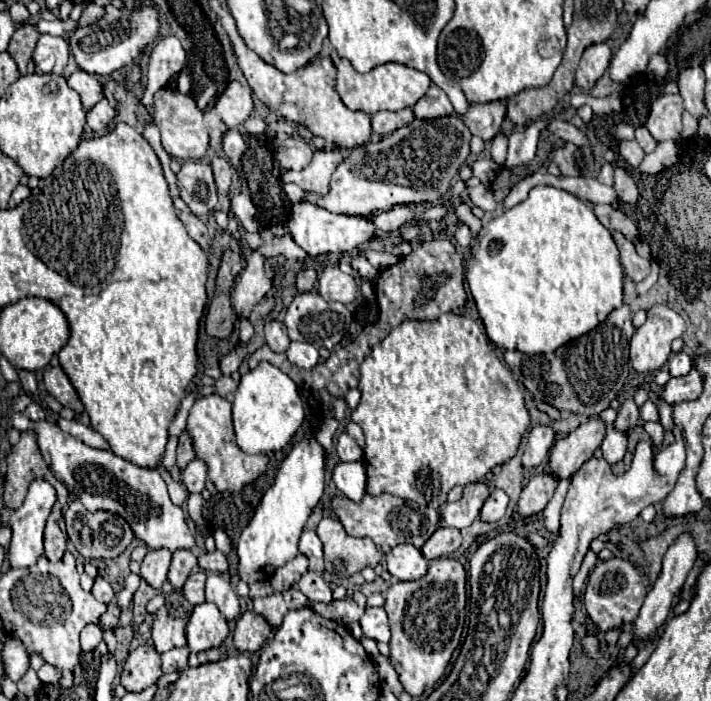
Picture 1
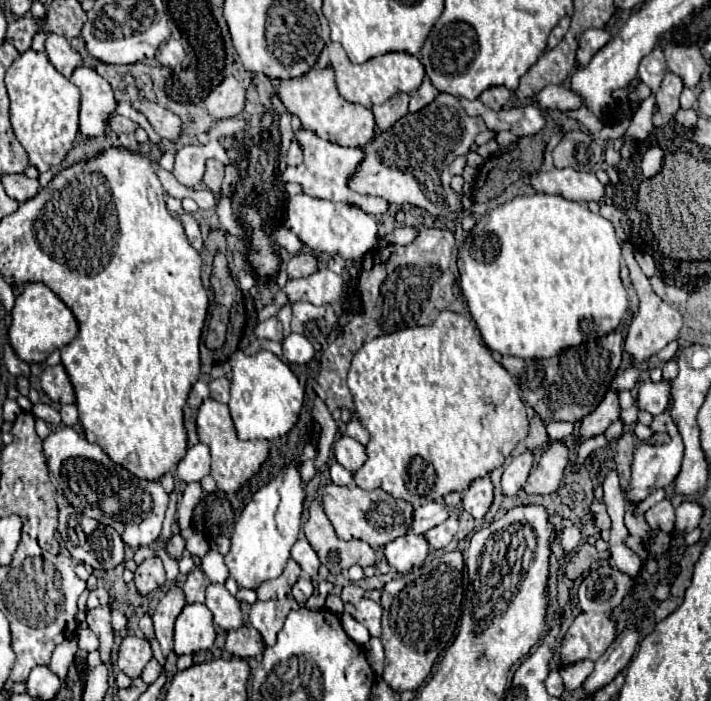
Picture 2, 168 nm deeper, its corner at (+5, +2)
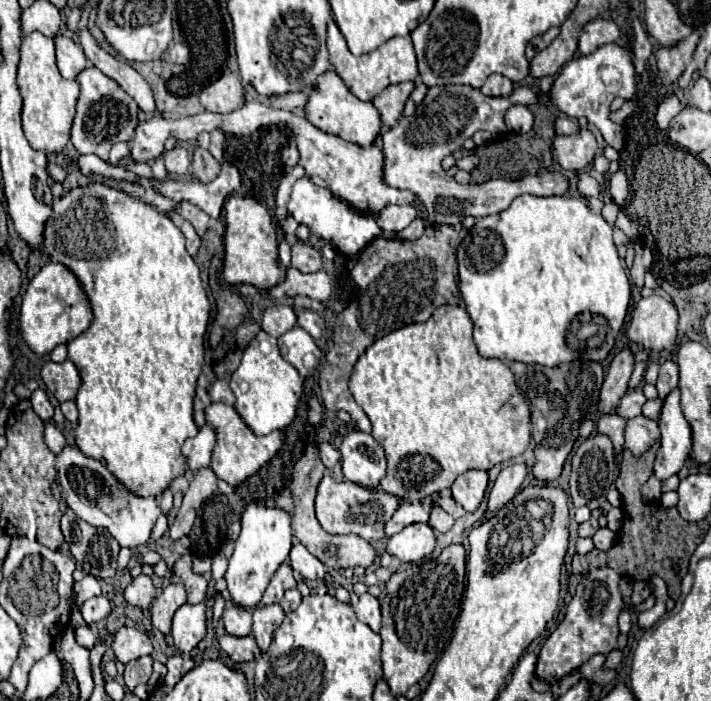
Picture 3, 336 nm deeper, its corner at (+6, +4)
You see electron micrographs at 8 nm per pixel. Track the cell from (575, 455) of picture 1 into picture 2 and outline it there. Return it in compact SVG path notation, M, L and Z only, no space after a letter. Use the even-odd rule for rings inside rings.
M608 390L608 394L604 396L604 400L598 404L598 408L588 414L580 426L576 428L576 436L578 436L578 442L584 442L592 436L598 436L598 434L604 434L604 430L616 420L620 418L620 408L618 408L618 394Z

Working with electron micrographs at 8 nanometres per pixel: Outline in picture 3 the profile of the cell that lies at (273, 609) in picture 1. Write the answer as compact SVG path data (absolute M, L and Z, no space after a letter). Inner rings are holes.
M279 604L271 606L257 606L253 612L253 638L257 640L257 646L261 652L267 652L273 640L275 628L283 622L283 608Z

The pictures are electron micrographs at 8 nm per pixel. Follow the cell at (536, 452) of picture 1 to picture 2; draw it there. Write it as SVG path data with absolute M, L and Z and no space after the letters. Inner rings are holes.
M526 450L526 452L518 454L516 458L512 458L512 462L504 468L504 474L502 474L504 496L514 496L526 484L526 478L530 474L532 464L534 464L532 450Z

